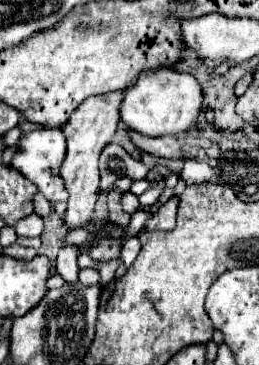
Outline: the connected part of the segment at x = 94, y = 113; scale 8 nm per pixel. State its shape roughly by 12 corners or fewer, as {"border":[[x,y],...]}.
{"border":[[122,91],[88,97],[62,127],[62,225],[88,227],[98,157],[112,143]]}

